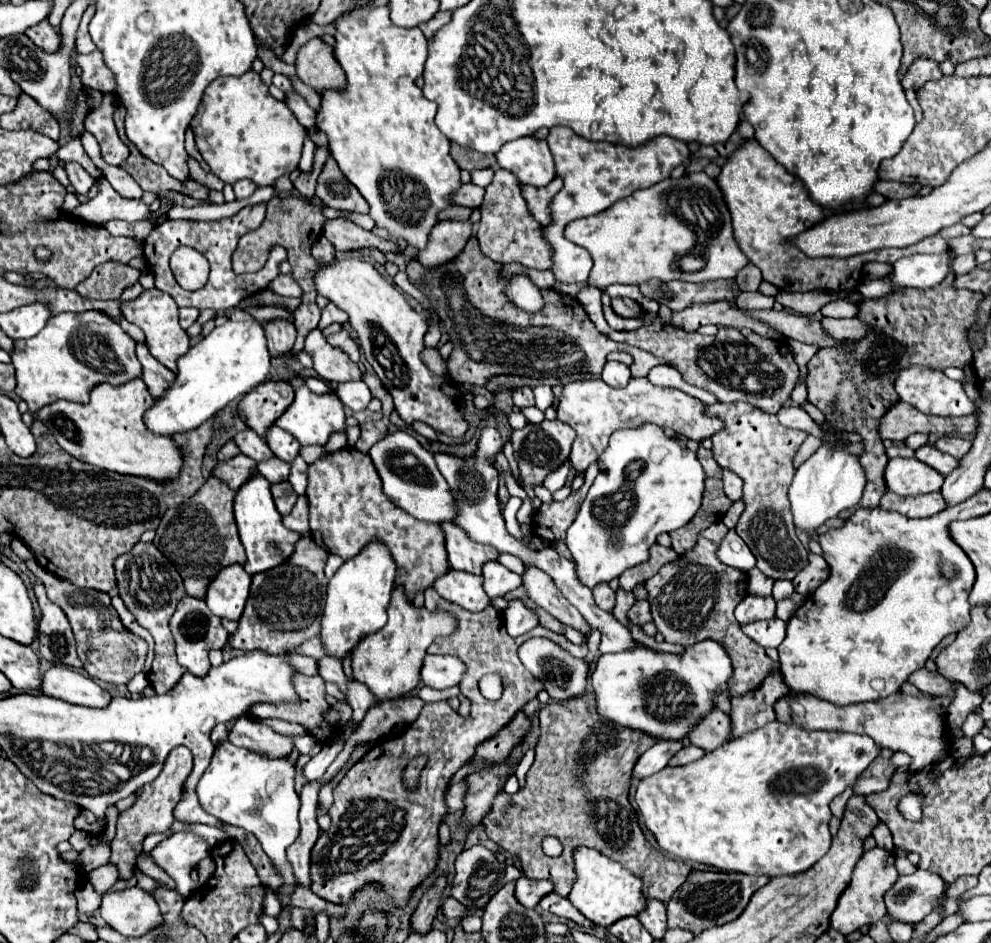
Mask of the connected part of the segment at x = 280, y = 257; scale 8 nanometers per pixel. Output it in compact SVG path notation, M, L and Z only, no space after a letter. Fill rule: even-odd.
M256 204L256 206L246 206L236 216L224 218L224 220L218 220L218 222L168 220L164 224L158 224L150 232L150 236L144 240L144 258L146 258L146 264L148 264L150 272L154 274L156 288L162 290L162 292L166 292L166 294L170 294L178 306L194 306L198 310L204 310L204 308L214 308L214 310L234 308L242 300L246 300L246 298L250 298L250 296L266 290L268 284L280 274L278 266L280 266L280 262L286 260L286 250L284 248L274 248L270 252L268 264L260 272L254 272L254 274L238 276L238 274L232 272L232 262L230 262L240 236L244 236L250 230L256 230L264 222L264 214L266 214L266 204ZM178 246L190 246L190 248L202 252L206 256L206 260L210 262L210 278L208 278L208 282L206 282L204 288L200 288L196 292L188 292L188 290L182 290L178 286L178 282L174 280L174 274L170 272L168 260L170 260L170 254Z

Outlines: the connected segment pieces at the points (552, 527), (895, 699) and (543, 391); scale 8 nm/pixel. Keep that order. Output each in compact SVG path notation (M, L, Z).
M590 464L586 470L586 482L578 492L572 492L564 502L550 502L542 504L534 516L532 534L540 536L548 542L564 542L566 530L570 528L572 520L576 518L576 512L580 510L580 504L584 502L584 496L598 474L598 464Z
M896 692L884 700L868 702L868 704L850 704L850 706L834 706L816 696L800 694L800 696L782 696L776 702L776 716L780 722L802 724L808 730L836 730L836 732L856 732L868 734L882 748L890 748L894 752L906 752L912 756L909 773L918 773L924 766L934 764L936 760L944 760L948 746L944 744L946 728L946 712L952 702L952 692L946 696L908 696Z
M538 386L538 388L534 388L534 394L536 394L536 406L540 410L546 410L548 406L552 406L554 392L550 386Z

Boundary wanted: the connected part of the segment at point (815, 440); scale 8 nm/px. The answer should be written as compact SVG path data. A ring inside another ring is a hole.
M808 436L806 442L800 446L798 454L794 456L794 468L800 468L800 464L802 464L806 458L810 458L810 456L820 448L820 444L822 444L822 440L820 440L818 436Z

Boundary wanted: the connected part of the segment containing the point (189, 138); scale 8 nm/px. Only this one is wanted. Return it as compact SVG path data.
M188 128L188 132L186 132L186 150L188 150L188 154L190 154L192 158L196 158L200 166L206 172L210 172L210 167L208 166L208 164L206 164L206 162L202 158L200 152L198 152L196 144L194 144L194 134L192 134L192 130L190 130L190 128Z

